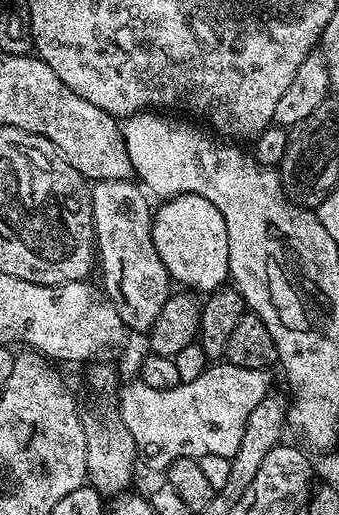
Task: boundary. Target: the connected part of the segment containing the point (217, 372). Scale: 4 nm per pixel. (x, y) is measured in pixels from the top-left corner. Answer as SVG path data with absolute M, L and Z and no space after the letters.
M212 363L202 375L198 375L198 379L169 389L155 389L136 379L133 385L126 386L120 393L118 416L126 431L130 431L130 439L134 439L139 460L152 468L149 470L167 471L174 459L183 457L198 459L202 455L222 455L231 459L242 443L242 431L246 427L246 419L250 419L250 411L254 411L254 407L258 407L260 400L270 391L268 376L262 369Z

